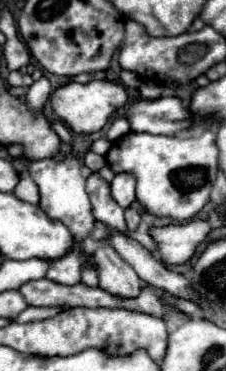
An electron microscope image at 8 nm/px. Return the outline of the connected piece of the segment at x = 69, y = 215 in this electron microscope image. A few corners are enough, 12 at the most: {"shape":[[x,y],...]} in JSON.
{"shape":[[75,152],[29,162],[39,206],[75,242],[95,218]]}

